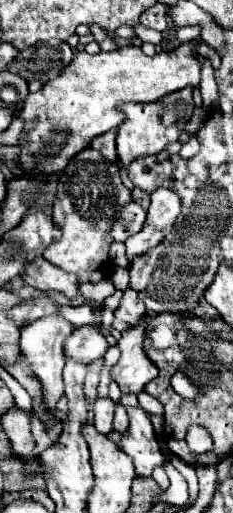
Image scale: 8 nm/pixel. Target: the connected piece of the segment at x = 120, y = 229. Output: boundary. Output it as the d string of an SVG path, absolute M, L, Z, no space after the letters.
M128 203L124 211L120 211L120 219L112 227L112 239L124 243L128 237L136 235L146 219L146 211L138 203Z

